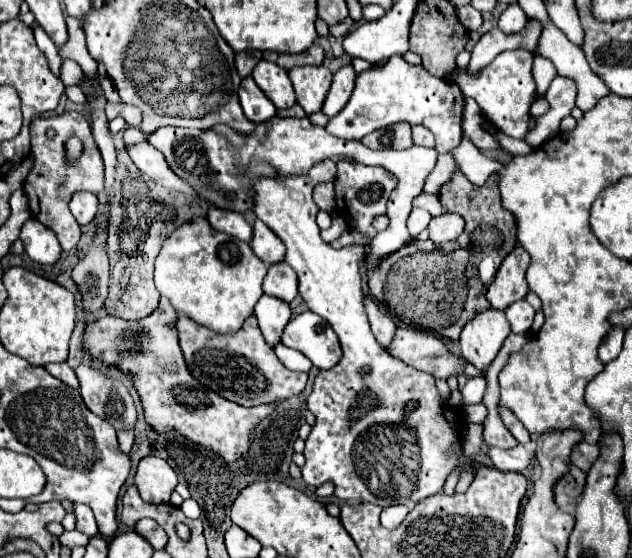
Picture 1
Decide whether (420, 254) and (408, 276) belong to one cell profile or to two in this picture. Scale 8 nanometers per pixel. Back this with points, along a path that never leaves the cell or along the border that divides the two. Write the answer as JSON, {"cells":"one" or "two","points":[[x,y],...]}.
{"cells":"one","points":[[413,265]]}

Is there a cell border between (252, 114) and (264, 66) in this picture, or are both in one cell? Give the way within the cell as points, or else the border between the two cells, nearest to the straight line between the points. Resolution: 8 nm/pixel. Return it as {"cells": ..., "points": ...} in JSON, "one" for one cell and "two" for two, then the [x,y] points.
{"cells":"two","points":[[251,76],[253,76],[255,83],[278,110]]}

